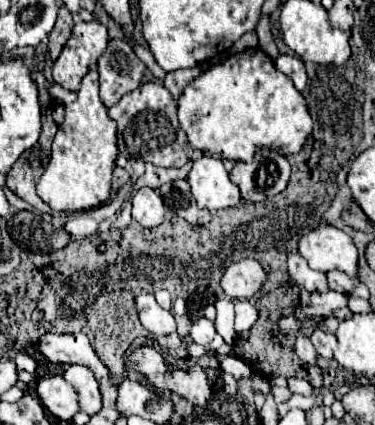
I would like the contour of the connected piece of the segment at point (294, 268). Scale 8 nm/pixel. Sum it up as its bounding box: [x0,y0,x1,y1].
[288,254,328,292]

